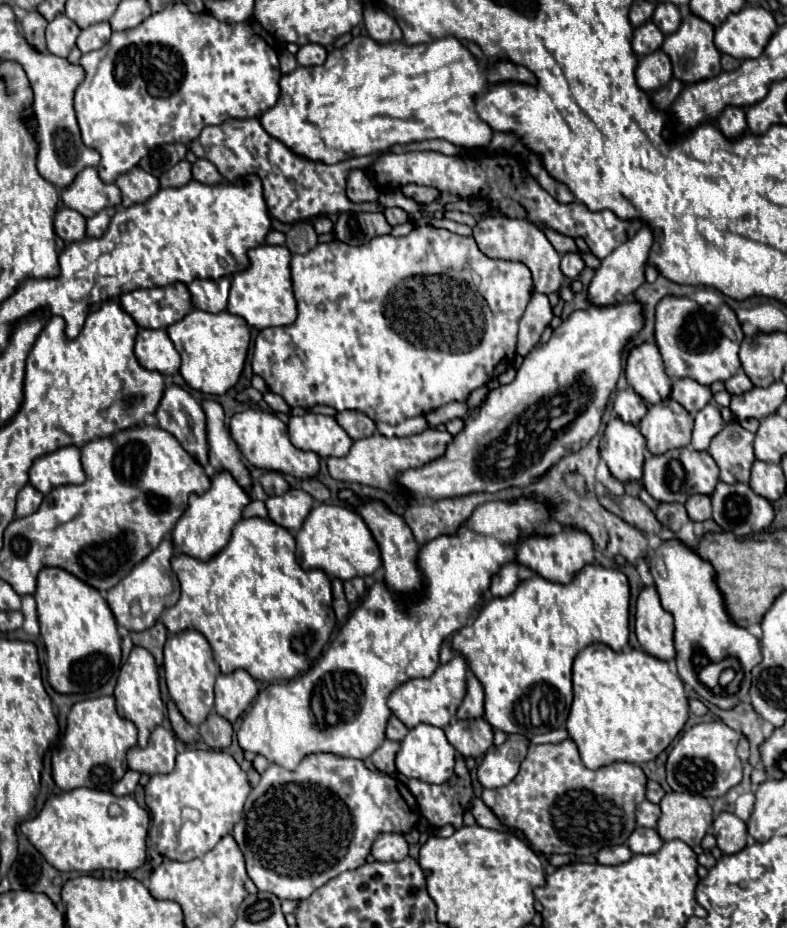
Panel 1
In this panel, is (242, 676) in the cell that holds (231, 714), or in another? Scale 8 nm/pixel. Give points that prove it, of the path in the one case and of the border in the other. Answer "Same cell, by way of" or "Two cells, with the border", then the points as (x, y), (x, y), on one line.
Same cell, by way of (234, 711), (247, 694)

